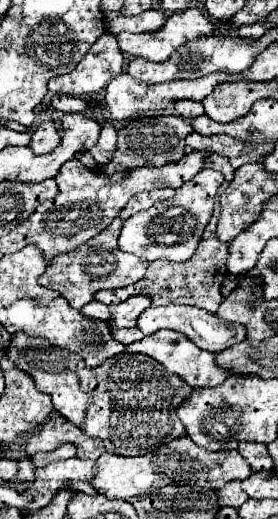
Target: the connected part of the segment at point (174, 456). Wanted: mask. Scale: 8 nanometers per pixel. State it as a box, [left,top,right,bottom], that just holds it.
[90,436,252,498]

